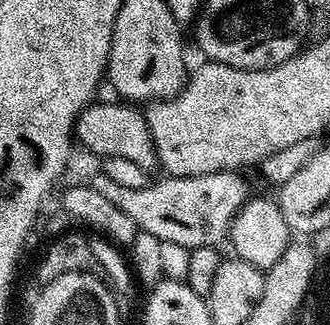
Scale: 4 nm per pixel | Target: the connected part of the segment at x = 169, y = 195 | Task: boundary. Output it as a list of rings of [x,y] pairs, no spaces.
[[[100,171],[95,172],[94,178],[89,178],[88,184],[104,199],[116,203],[132,223],[136,223],[141,232],[148,235],[156,235],[156,239],[167,241],[168,243],[180,243],[180,247],[185,249],[195,249],[205,245],[217,246],[218,240],[225,238],[230,232],[230,224],[233,223],[234,217],[242,209],[248,200],[246,194],[246,181],[242,178],[243,174],[238,171],[229,173],[213,173],[212,175],[192,175],[191,177],[172,177],[163,176],[163,181],[158,179],[151,180],[149,185],[144,187],[123,187],[121,183],[115,183],[113,179],[108,179]]]

